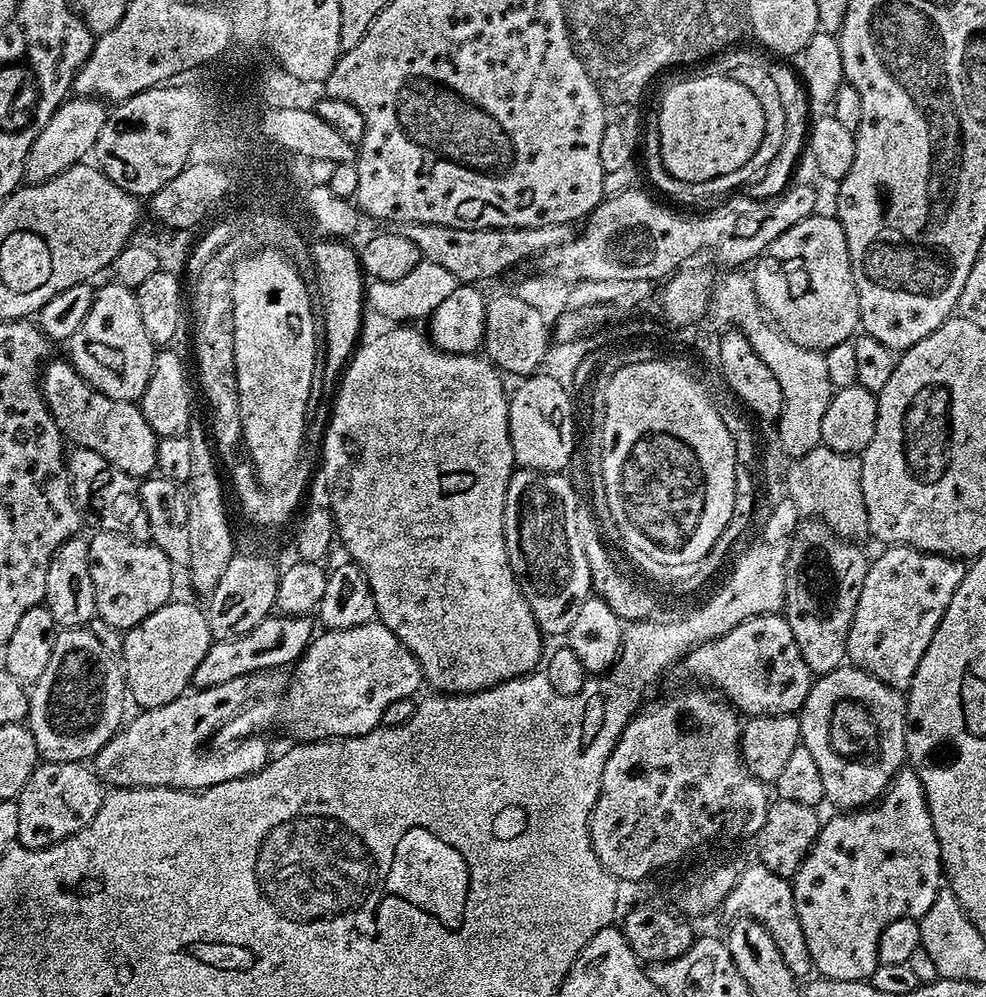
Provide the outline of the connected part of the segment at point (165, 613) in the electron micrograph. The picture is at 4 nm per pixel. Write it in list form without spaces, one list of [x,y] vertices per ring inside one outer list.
[[[169,602],[165,608],[150,614],[146,622],[142,622],[137,628],[131,628],[122,640],[122,653],[124,652],[124,672],[128,675],[127,691],[130,700],[137,709],[161,708],[170,706],[176,700],[182,699],[193,687],[196,671],[202,662],[206,662],[206,654],[210,654],[212,645],[212,631],[208,625],[208,616],[200,608],[192,604],[176,604]]]

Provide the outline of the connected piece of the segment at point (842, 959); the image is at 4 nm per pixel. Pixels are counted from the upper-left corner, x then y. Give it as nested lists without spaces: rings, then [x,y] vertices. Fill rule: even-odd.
[[[901,774],[892,781],[892,787],[887,789],[880,808],[872,808],[869,812],[856,810],[828,821],[821,827],[819,838],[811,850],[811,854],[804,860],[793,879],[793,892],[795,894],[796,909],[799,921],[802,922],[803,933],[806,934],[807,945],[810,946],[813,967],[823,978],[834,981],[869,981],[879,968],[880,936],[888,928],[889,924],[902,919],[921,920],[933,909],[944,886],[943,858],[941,856],[941,843],[938,840],[937,831],[934,830],[934,818],[928,810],[928,795],[924,793],[924,787],[919,776],[915,774]],[[880,895],[886,896],[886,915],[880,914],[875,904],[879,902]]]

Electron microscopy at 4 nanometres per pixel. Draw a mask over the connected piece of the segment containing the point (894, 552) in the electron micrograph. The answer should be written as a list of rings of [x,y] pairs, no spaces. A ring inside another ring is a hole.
[[[889,547],[880,557],[871,561],[866,586],[862,586],[862,598],[858,602],[858,614],[854,614],[854,626],[848,639],[848,660],[855,667],[878,678],[895,692],[907,694],[912,689],[918,666],[926,658],[934,636],[938,634],[940,623],[948,612],[958,586],[966,578],[968,568],[965,561],[951,556],[936,556],[932,552],[919,552],[913,548]]]

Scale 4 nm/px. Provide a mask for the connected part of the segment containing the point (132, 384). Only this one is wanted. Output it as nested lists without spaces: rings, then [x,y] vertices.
[[[111,283],[97,291],[86,322],[73,334],[70,363],[91,388],[115,400],[134,404],[143,401],[150,386],[158,345],[146,332],[139,295],[125,284]]]

